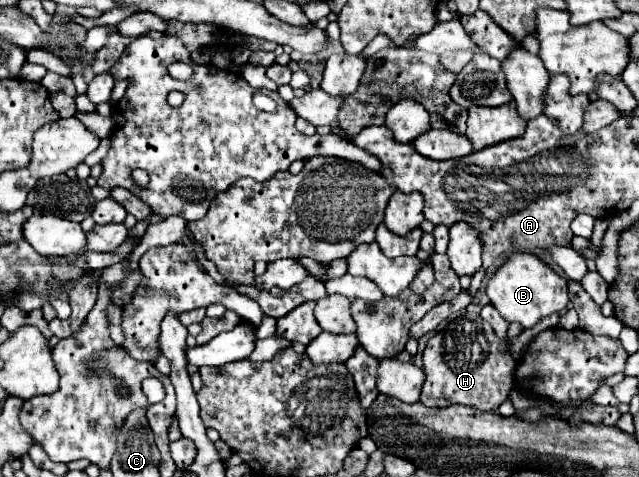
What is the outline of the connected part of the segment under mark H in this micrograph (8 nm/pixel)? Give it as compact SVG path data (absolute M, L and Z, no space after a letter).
M462 314L454 320L450 320L446 324L446 328L436 332L424 348L426 380L422 386L420 402L428 404L428 406L436 406L436 408L462 404L462 406L470 406L470 408L478 408L478 410L486 410L486 412L496 410L506 400L508 392L514 388L514 368L516 368L516 360L512 358L512 354L508 350L508 342L498 338L494 334L494 330L490 328L490 324L486 324L486 320L482 320L478 314L474 314L474 316Z

